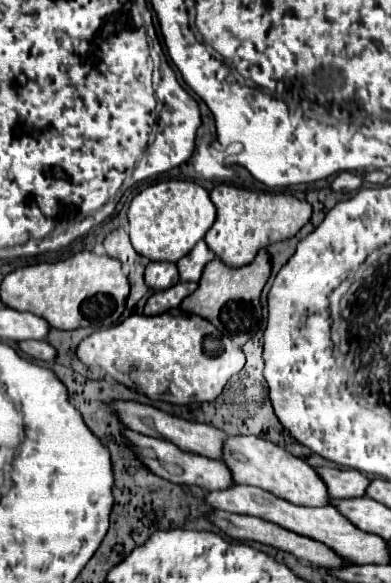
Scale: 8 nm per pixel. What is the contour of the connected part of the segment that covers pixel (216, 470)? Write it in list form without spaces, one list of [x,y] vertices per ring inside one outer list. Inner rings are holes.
[[[126,430],[126,438],[130,440],[130,444],[134,446],[136,456],[140,458],[140,462],[144,462],[154,474],[162,476],[164,480],[176,482],[176,484],[188,484],[188,486],[198,486],[204,492],[216,492],[216,490],[228,490],[234,486],[234,478],[232,472],[228,472],[228,466],[220,460],[210,460],[206,456],[198,456],[192,452],[184,452],[180,448],[176,448],[172,442],[164,442],[158,438],[150,438],[132,430]]]

